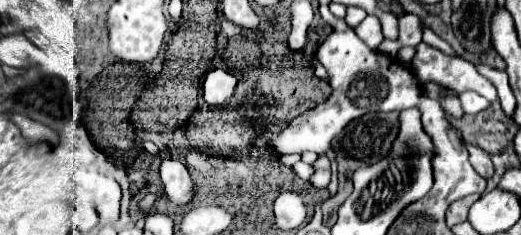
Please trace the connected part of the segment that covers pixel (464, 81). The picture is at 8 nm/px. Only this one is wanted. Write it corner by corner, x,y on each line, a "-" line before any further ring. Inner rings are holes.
425,41
415,45
415,57
411,61
411,67
421,83
435,81
457,93
475,91
483,95
489,103
497,99
495,85
483,75
479,75
479,71
471,63
463,61
461,57
447,55
427,45

